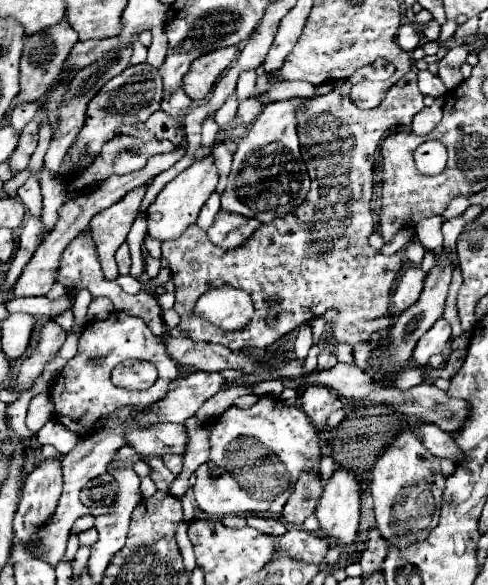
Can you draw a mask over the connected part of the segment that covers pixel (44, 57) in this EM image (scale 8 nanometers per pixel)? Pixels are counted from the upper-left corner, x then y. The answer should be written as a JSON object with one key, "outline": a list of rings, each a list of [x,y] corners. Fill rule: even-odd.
{"outline":[[[60,21],[48,29],[44,29],[44,33],[34,33],[26,39],[24,43],[24,53],[22,53],[22,61],[20,61],[20,87],[22,91],[18,93],[16,99],[20,101],[38,101],[40,95],[52,85],[52,81],[58,77],[70,49],[74,47],[74,43],[78,41],[78,33],[68,25],[68,21]]]}

